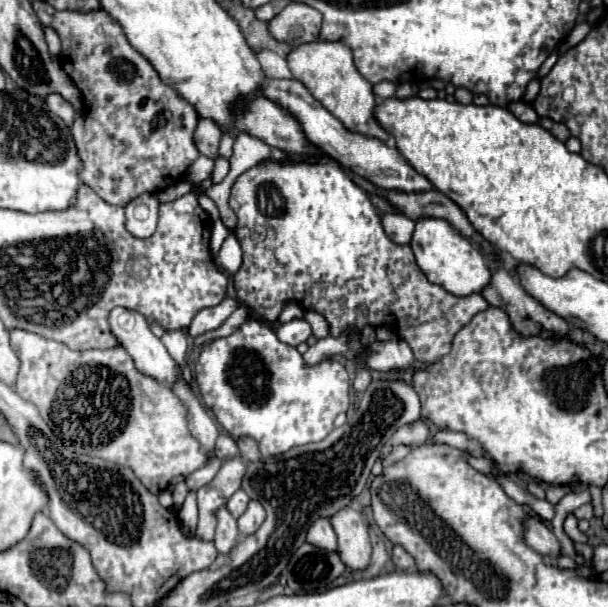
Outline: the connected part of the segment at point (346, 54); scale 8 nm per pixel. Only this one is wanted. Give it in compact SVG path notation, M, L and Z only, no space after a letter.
M316 40L308 44L298 44L288 54L288 66L296 80L300 80L310 94L322 102L326 110L330 110L348 130L360 132L372 138L378 138L386 142L388 134L378 124L374 116L376 108L376 96L372 90L372 82L368 82L358 68L354 66L352 50L344 42L328 42L328 40Z

